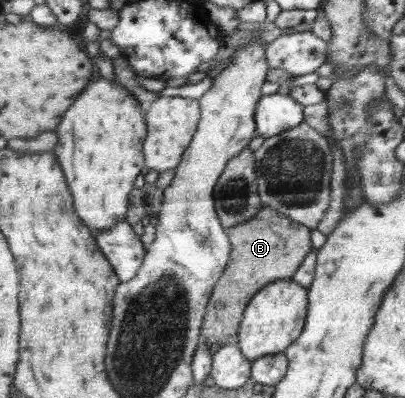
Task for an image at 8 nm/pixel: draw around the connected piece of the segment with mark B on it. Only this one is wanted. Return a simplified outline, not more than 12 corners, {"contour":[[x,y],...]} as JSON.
{"contour":[[268,206],[227,228],[231,259],[201,339],[238,335],[248,302],[312,252],[308,226]]}

